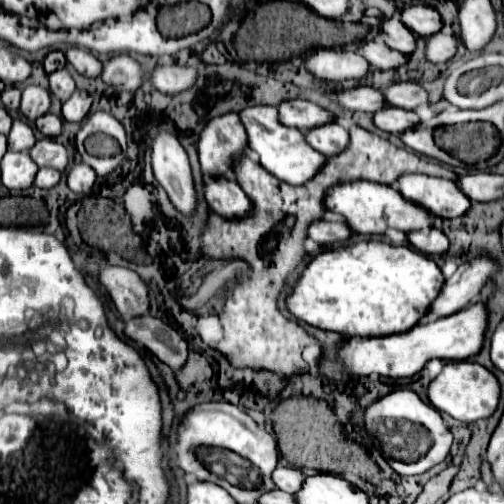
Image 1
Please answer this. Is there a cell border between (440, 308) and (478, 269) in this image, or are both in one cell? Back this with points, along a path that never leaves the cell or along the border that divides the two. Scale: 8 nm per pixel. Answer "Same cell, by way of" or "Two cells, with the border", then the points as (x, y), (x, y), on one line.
Same cell, by way of (462, 291)

